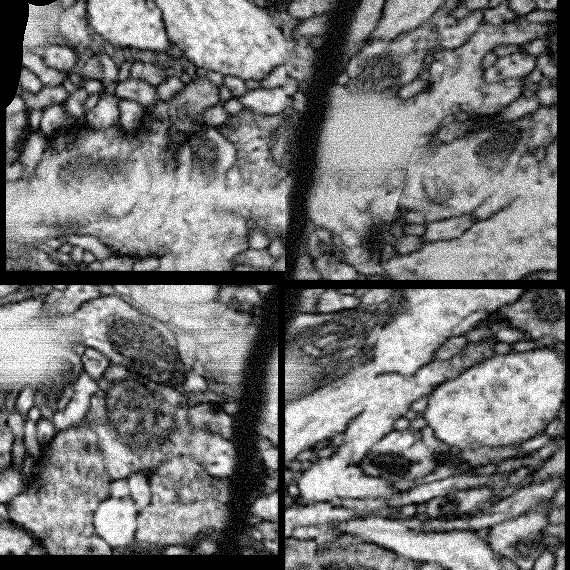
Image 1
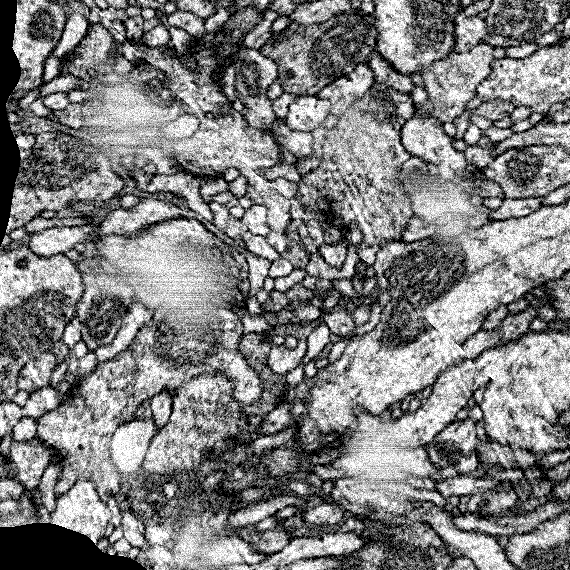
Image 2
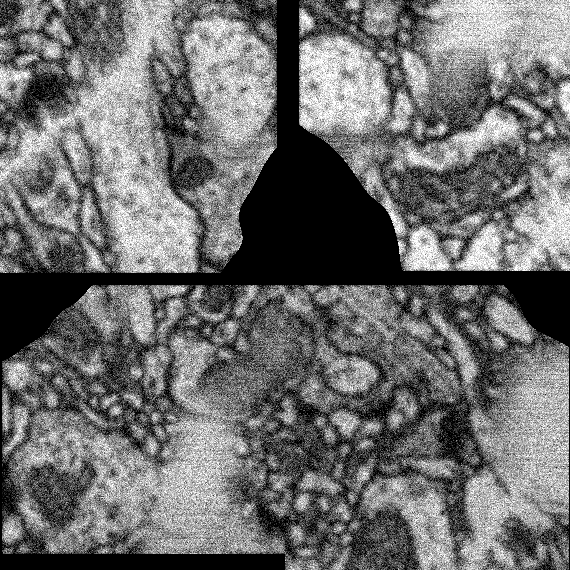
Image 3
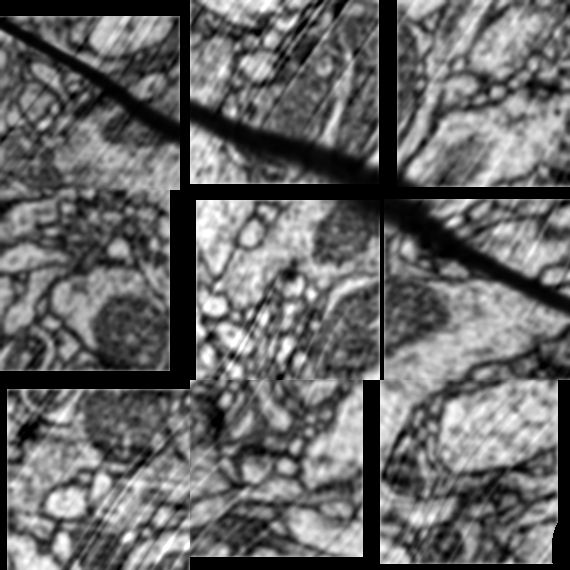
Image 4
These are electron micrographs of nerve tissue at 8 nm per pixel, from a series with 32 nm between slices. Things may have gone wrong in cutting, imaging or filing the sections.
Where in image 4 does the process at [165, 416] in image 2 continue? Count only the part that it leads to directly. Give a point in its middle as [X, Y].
[103, 481]

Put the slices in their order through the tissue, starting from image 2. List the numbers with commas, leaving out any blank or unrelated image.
2, 1, 3, 4

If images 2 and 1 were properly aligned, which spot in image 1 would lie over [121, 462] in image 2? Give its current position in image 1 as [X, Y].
[112, 537]

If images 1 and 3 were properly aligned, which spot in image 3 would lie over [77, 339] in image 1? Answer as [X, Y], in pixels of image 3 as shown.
[196, 336]

